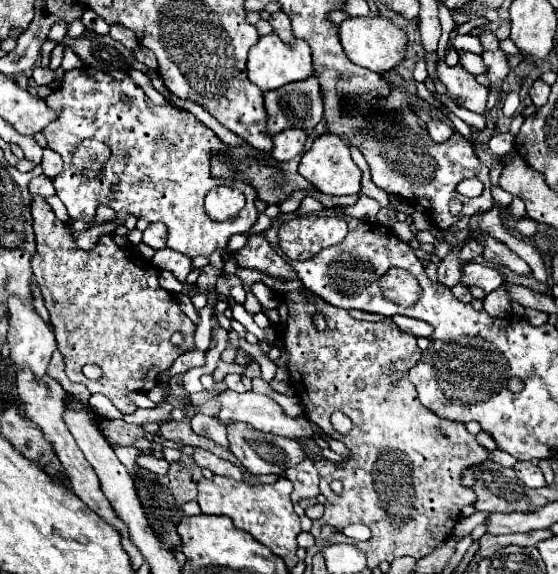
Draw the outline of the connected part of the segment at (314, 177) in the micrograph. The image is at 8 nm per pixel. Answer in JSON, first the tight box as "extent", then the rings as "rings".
{"extent":[299,133,361,195],"rings":[[[331,133],[319,135],[313,141],[311,149],[303,153],[299,163],[299,173],[305,179],[309,179],[321,193],[327,193],[327,195],[353,195],[353,193],[359,193],[361,189],[361,169],[353,163],[349,147],[337,135],[331,135]]]}

